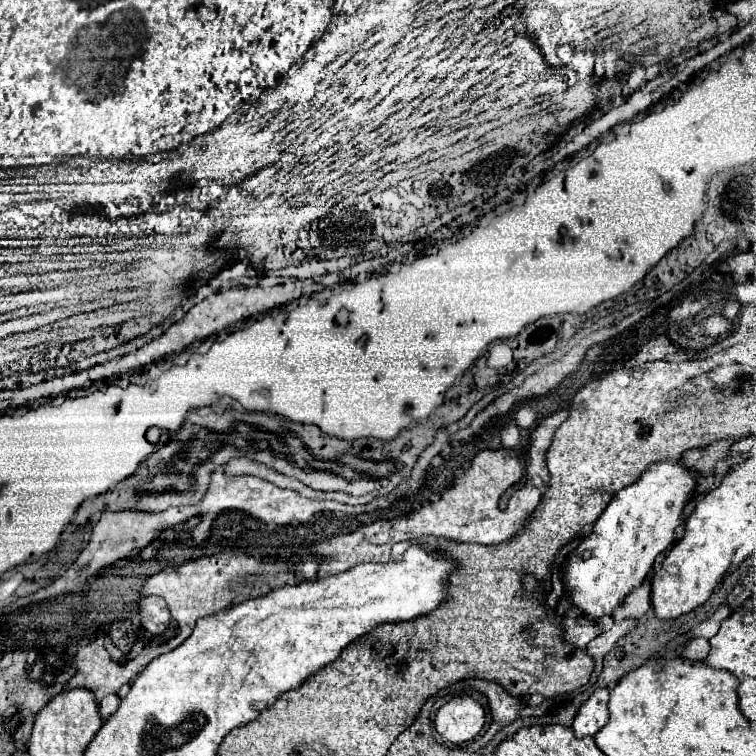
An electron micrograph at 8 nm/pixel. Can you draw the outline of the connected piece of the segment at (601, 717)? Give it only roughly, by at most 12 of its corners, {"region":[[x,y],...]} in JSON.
{"region":[[596,689],[574,717],[578,737],[608,723],[608,689]]}

